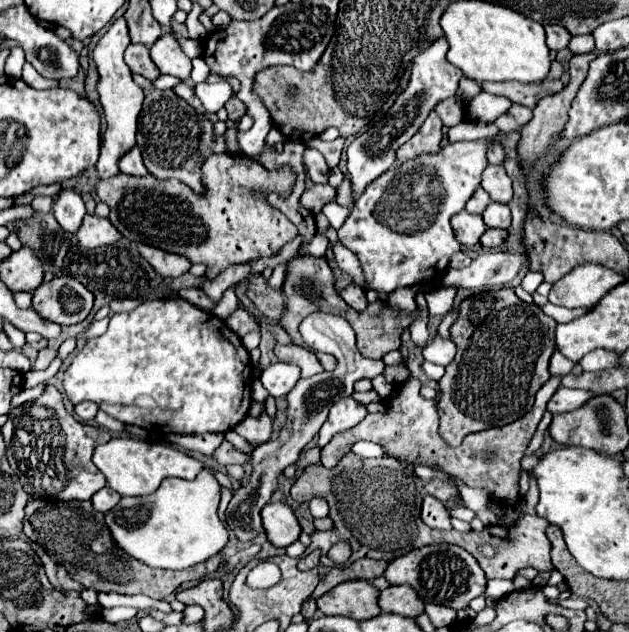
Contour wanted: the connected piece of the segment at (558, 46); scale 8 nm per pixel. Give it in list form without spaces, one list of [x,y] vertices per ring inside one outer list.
[[[547,25],[545,33],[547,33],[547,47],[551,51],[567,49],[567,45],[571,41],[571,33],[567,33],[567,29],[563,29],[561,25]]]

